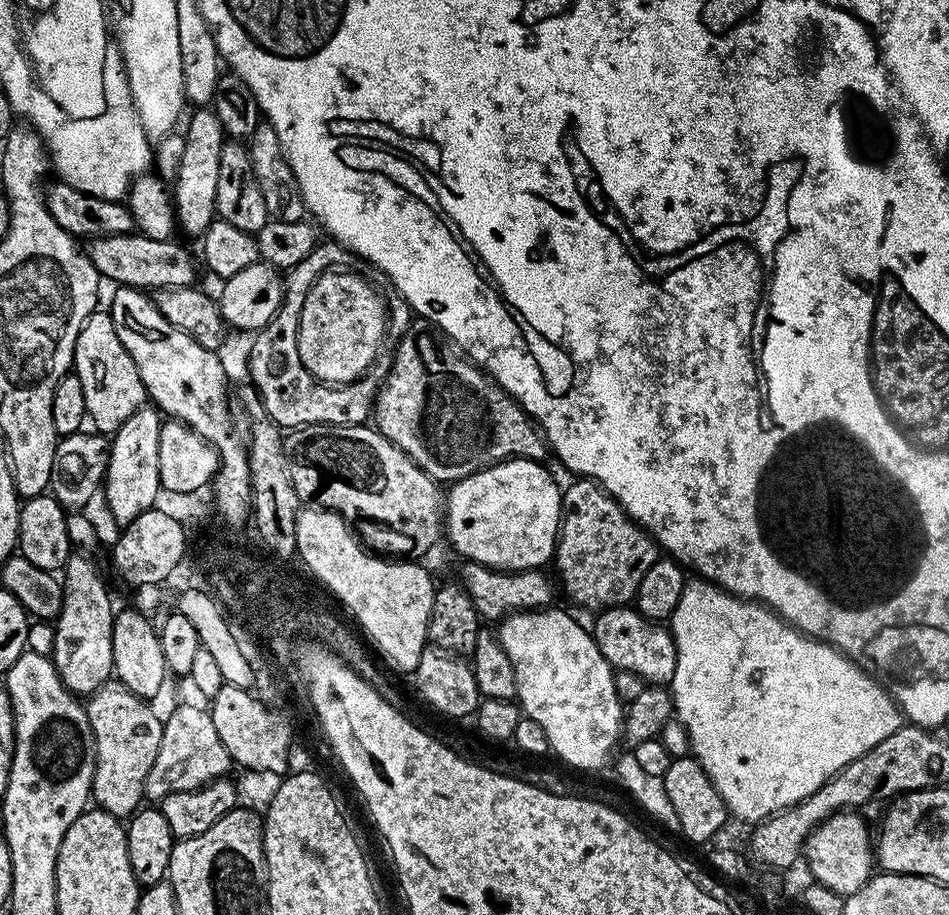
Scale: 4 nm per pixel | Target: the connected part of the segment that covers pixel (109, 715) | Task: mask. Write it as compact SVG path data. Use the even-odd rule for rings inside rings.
M115 678L98 686L98 690L94 690L86 700L90 730L94 734L96 743L96 765L91 799L112 816L131 817L145 799L146 778L150 774L150 766L154 766L154 758L158 758L158 746L162 742L164 729L162 716L159 716L148 704L151 703L145 697L134 694L134 690L130 690L121 680Z

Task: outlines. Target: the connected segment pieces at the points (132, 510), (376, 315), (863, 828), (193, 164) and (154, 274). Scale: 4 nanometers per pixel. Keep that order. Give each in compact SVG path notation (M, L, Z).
M145 406L130 418L111 437L108 471L103 480L102 498L108 503L112 516L120 526L126 525L138 514L148 511L157 503L156 495L161 495L158 474L158 434L162 416L155 407Z
M356 270L323 272L310 286L298 322L298 358L316 380L329 386L351 384L372 364L380 343L386 340L388 314L384 298Z
M856 810L834 812L827 820L821 820L804 841L803 855L806 860L808 856L808 868L812 871L811 879L845 898L857 892L874 875L874 836L873 833L872 836L868 833L868 824L859 814L860 812Z
M200 106L188 120L188 132L183 133L182 162L171 185L172 206L176 210L179 231L188 236L203 237L204 231L217 219L218 162L222 162L222 146L226 139L222 122L211 106Z
M133 230L128 233L118 233L113 236L94 236L87 241L86 255L90 262L98 270L98 274L105 281L113 280L113 285L126 288L139 288L141 290L155 290L158 288L186 288L197 283L196 264L192 256L176 244L175 239L159 240L149 236L141 236L139 231Z

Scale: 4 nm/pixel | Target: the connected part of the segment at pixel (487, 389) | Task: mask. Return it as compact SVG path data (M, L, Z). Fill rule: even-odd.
M413 319L394 347L392 369L380 393L375 393L371 419L376 431L405 452L431 480L455 482L501 460L527 458L544 462L549 459L550 449L539 427L524 413L519 402L503 392L496 381L483 368L476 367L439 328L427 320Z

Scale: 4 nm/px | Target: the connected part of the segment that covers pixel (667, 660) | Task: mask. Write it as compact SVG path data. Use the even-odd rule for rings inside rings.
M634 606L606 608L599 613L596 628L591 629L602 658L617 672L630 670L638 674L645 685L668 686L674 678L674 666L678 666L678 654L671 631L663 623L646 618Z

